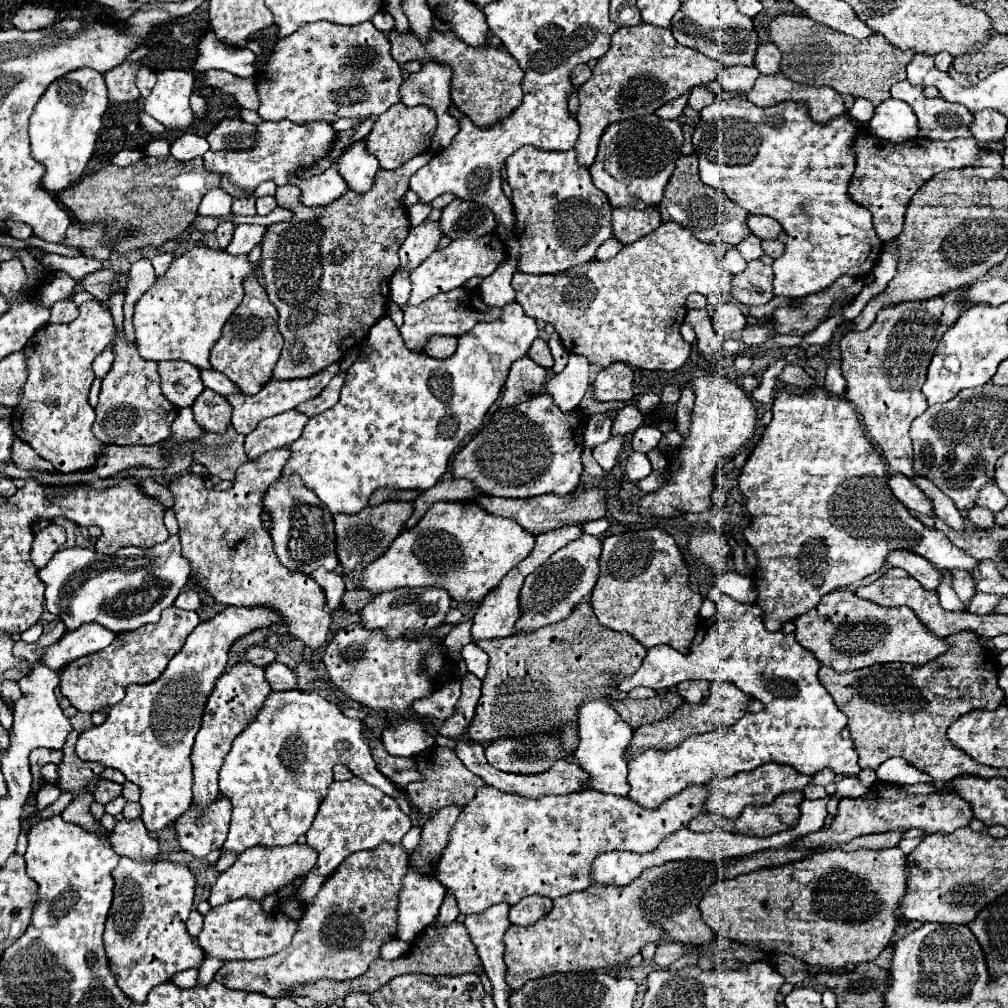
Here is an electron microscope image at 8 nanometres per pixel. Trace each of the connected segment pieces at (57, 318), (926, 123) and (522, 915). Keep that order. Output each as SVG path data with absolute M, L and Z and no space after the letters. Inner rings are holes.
M72 299L60 301L50 309L50 323L70 323L78 317L78 307L72 303Z
M908 81L896 83L890 89L891 97L894 99L902 99L906 101L912 109L914 115L918 117L918 129L920 129L920 137L924 139L932 139L932 141L950 141L954 137L970 137L970 125L972 125L972 113L958 103L948 103L946 99L938 97L938 99L928 99L922 93L922 87L913 86Z
M530 895L524 897L520 903L510 907L510 923L514 925L532 925L540 917L544 917L552 909L552 901L548 897L538 897Z

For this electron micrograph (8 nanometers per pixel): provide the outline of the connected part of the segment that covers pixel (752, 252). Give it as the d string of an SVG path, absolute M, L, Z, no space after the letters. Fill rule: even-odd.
M750 235L748 239L744 239L742 243L738 243L736 245L736 249L742 253L742 257L746 259L746 261L752 261L752 259L760 259L762 255L764 255L764 251L762 251L762 245L760 245L762 241L760 239L756 239L754 235Z

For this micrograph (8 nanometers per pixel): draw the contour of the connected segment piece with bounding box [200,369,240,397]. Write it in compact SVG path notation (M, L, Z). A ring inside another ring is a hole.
M210 369L210 371L200 371L200 373L202 373L204 385L206 385L208 389L216 391L218 395L228 397L228 395L232 395L232 393L240 393L240 389L238 389L226 375L222 375L222 373L218 373L218 371Z

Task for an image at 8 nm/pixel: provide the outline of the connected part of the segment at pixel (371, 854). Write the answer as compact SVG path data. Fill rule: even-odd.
M380 845L372 851L352 853L352 857L348 857L344 865L332 873L332 877L328 877L312 903L306 905L304 917L298 921L298 933L294 935L288 949L256 961L224 961L220 973L216 973L216 981L228 989L260 991L268 997L280 997L296 985L308 985L320 979L348 981L364 975L368 971L368 965L378 957L380 945L396 937L396 901L398 891L402 889L400 881L404 877L404 871L406 851L400 845Z

